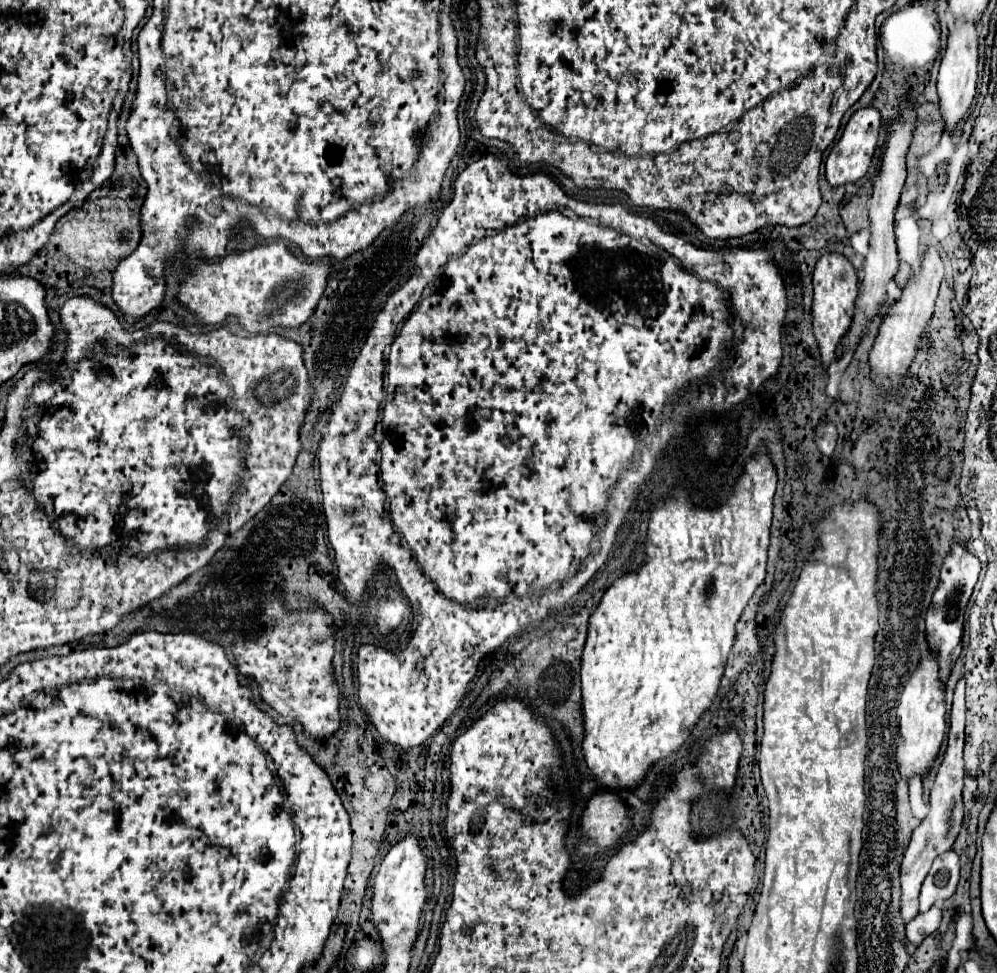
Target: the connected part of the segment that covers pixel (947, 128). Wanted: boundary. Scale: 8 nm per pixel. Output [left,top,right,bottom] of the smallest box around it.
[938,24,978,136]

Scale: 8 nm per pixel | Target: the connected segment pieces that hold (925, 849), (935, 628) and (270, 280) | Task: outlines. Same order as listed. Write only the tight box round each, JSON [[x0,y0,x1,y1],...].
[[900,678,966,922],[926,544,980,686],[178,242,330,334]]

